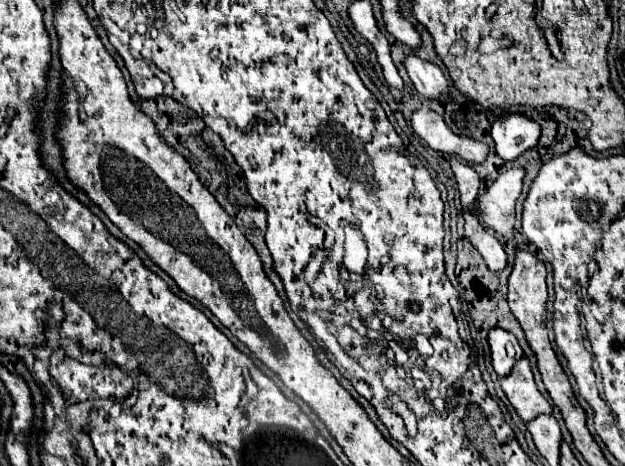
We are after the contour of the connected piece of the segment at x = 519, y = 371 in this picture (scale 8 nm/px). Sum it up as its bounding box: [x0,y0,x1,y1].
[500,358,552,424]

